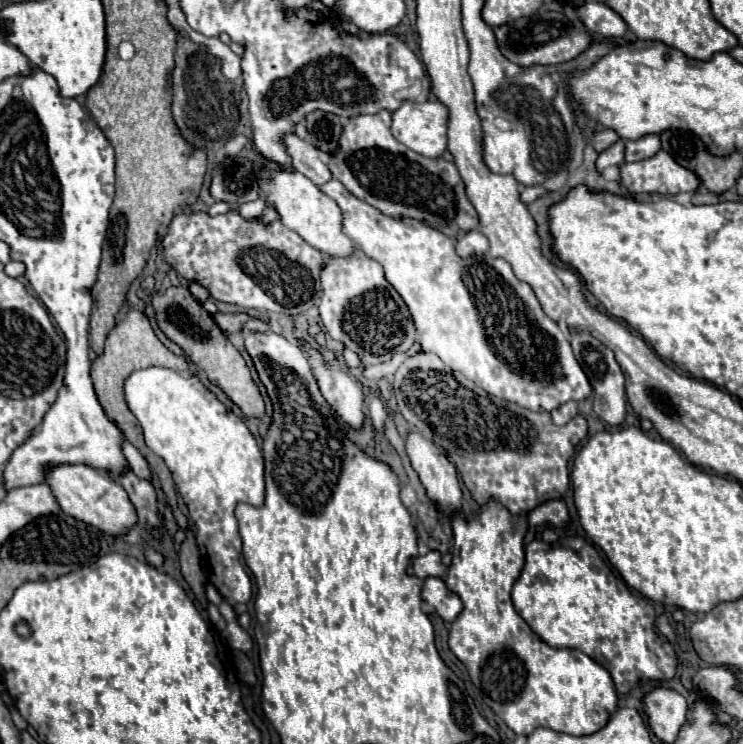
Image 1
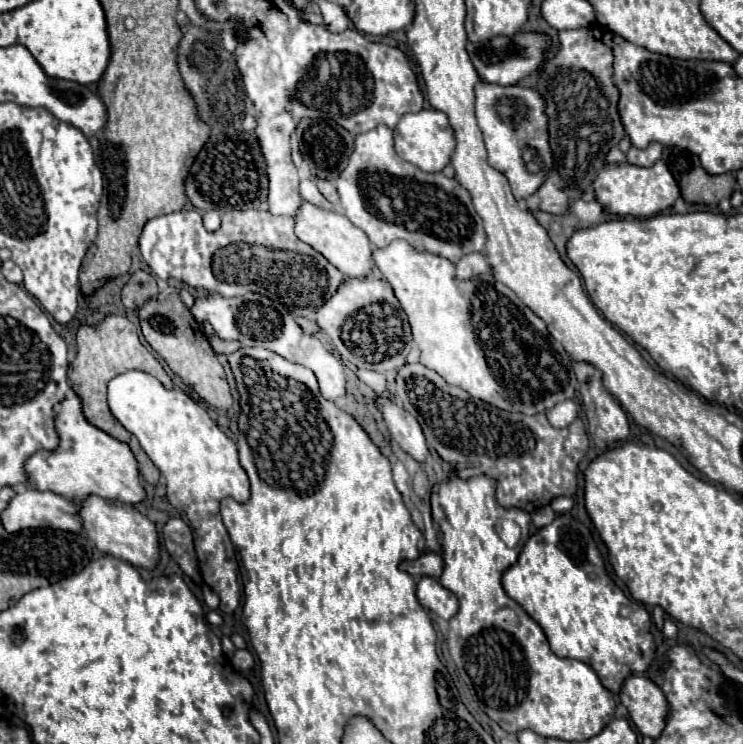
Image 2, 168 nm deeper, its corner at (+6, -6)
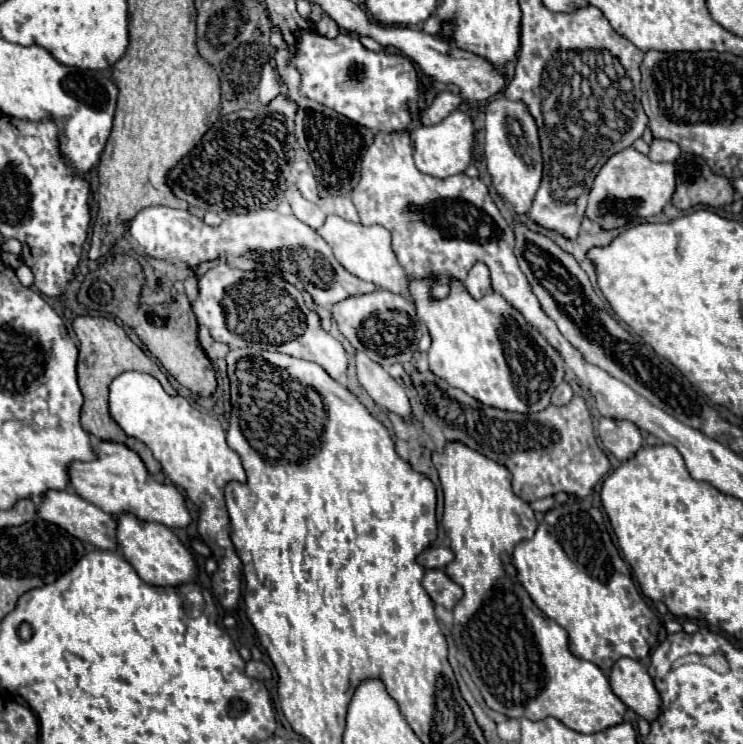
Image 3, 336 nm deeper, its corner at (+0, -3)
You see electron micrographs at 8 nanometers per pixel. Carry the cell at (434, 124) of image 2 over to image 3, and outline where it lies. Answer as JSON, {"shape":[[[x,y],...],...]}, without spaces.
{"shape":[[[454,111],[444,121],[432,127],[416,127],[410,131],[412,147],[414,147],[414,161],[420,171],[426,175],[446,179],[458,173],[464,173],[466,167],[472,163],[472,145],[474,145],[474,121],[464,111]]]}

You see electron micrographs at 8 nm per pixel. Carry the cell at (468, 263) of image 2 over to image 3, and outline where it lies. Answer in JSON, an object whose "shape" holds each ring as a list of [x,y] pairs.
{"shape":[[[476,263],[476,265],[470,269],[464,285],[466,285],[468,293],[470,293],[474,299],[484,297],[486,291],[490,289],[490,271],[488,271],[488,267],[486,267],[484,263]]]}

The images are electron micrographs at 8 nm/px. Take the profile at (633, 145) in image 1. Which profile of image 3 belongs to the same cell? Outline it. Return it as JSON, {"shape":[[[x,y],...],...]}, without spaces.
{"shape":[[[654,139],[654,143],[650,145],[650,153],[648,157],[652,161],[670,161],[674,163],[678,157],[680,157],[680,147],[672,141],[660,141],[660,139]]]}

